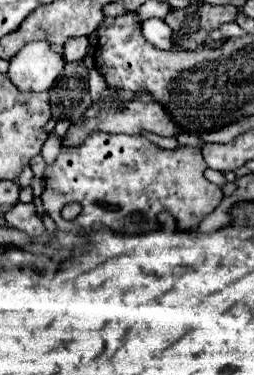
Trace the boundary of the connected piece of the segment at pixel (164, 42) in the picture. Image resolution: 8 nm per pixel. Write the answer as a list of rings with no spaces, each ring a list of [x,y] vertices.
[[[159,18],[143,22],[143,36],[161,50],[173,50],[173,30]]]

